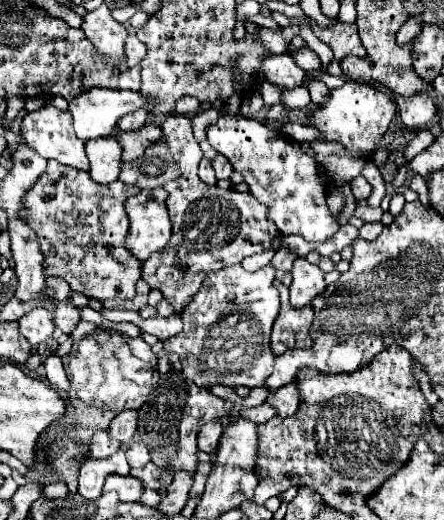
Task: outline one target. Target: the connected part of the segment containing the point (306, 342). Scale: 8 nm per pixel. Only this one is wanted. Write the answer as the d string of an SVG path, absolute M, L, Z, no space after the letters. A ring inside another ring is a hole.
M274 280L274 288L280 292L282 308L272 328L272 344L270 344L272 352L284 354L286 350L292 350L292 348L308 348L312 344L308 336L312 316L314 316L312 306L294 308L288 300L288 288L278 280Z

